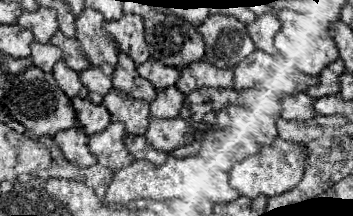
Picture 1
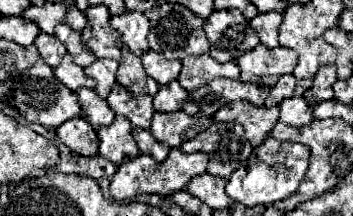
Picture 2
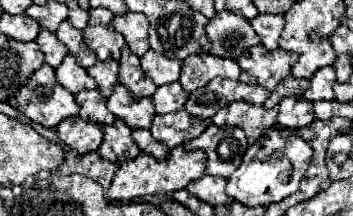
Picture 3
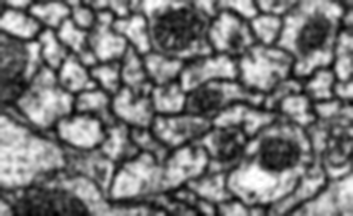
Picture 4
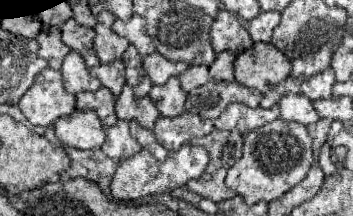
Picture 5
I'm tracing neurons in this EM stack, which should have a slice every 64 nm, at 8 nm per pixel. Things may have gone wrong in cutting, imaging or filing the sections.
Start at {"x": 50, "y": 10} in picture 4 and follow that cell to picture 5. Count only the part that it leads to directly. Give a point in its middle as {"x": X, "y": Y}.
{"x": 56, "y": 12}

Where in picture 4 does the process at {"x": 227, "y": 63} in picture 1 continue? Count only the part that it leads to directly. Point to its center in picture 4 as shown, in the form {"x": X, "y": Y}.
{"x": 230, "y": 34}

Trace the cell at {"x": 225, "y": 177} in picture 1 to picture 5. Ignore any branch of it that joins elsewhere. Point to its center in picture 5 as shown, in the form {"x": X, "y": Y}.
{"x": 213, "y": 186}

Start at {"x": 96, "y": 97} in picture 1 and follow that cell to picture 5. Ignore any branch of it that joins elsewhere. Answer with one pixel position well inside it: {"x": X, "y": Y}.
{"x": 112, "y": 77}

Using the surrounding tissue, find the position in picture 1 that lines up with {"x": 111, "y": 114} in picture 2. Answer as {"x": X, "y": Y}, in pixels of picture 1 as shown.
{"x": 107, "y": 120}

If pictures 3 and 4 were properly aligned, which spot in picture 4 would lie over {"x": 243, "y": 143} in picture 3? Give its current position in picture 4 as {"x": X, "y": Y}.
{"x": 243, "y": 143}

